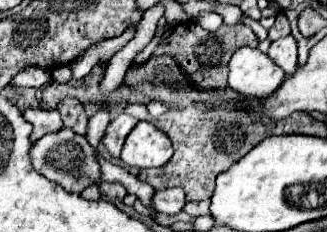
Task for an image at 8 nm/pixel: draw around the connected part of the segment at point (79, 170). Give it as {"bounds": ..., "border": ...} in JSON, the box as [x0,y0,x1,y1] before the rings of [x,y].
{"bounds":[31,130,99,192],"border":[[[59,130],[43,136],[31,148],[33,166],[51,182],[61,184],[69,192],[83,192],[91,184],[99,184],[99,164],[95,160],[95,152],[81,134],[73,134],[73,130]]]}

